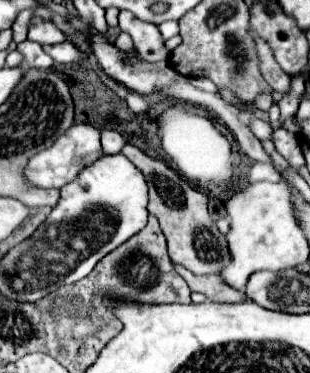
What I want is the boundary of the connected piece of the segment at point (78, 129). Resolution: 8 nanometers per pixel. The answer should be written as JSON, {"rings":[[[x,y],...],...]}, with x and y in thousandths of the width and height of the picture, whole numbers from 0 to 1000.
{"rings":[[[239,332],[206,365],[194,365],[174,381],[174,391],[161,391],[142,408],[123,408],[116,418],[103,418],[77,472],[90,472],[97,493],[135,499],[135,504],[142,499],[148,504],[200,504],[219,488],[245,483],[258,456],[290,445],[297,434],[310,434],[323,418],[335,418],[329,391],[323,391],[323,349],[303,343],[297,332]]]}

